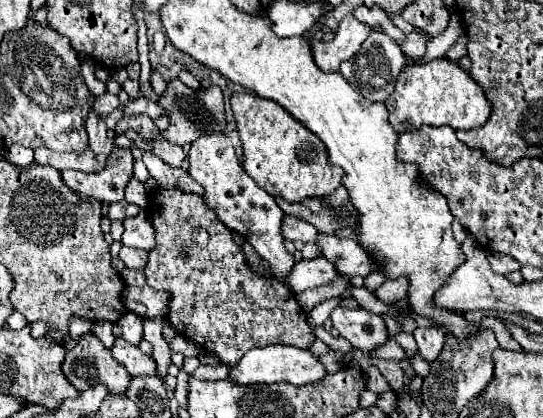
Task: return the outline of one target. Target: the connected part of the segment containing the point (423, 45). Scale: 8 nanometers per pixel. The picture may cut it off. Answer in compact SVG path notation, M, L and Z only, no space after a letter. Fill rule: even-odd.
M425 30L411 32L411 34L407 34L405 40L403 40L403 54L405 54L405 56L421 58L421 56L425 56L429 42L431 42L431 36L429 36Z

